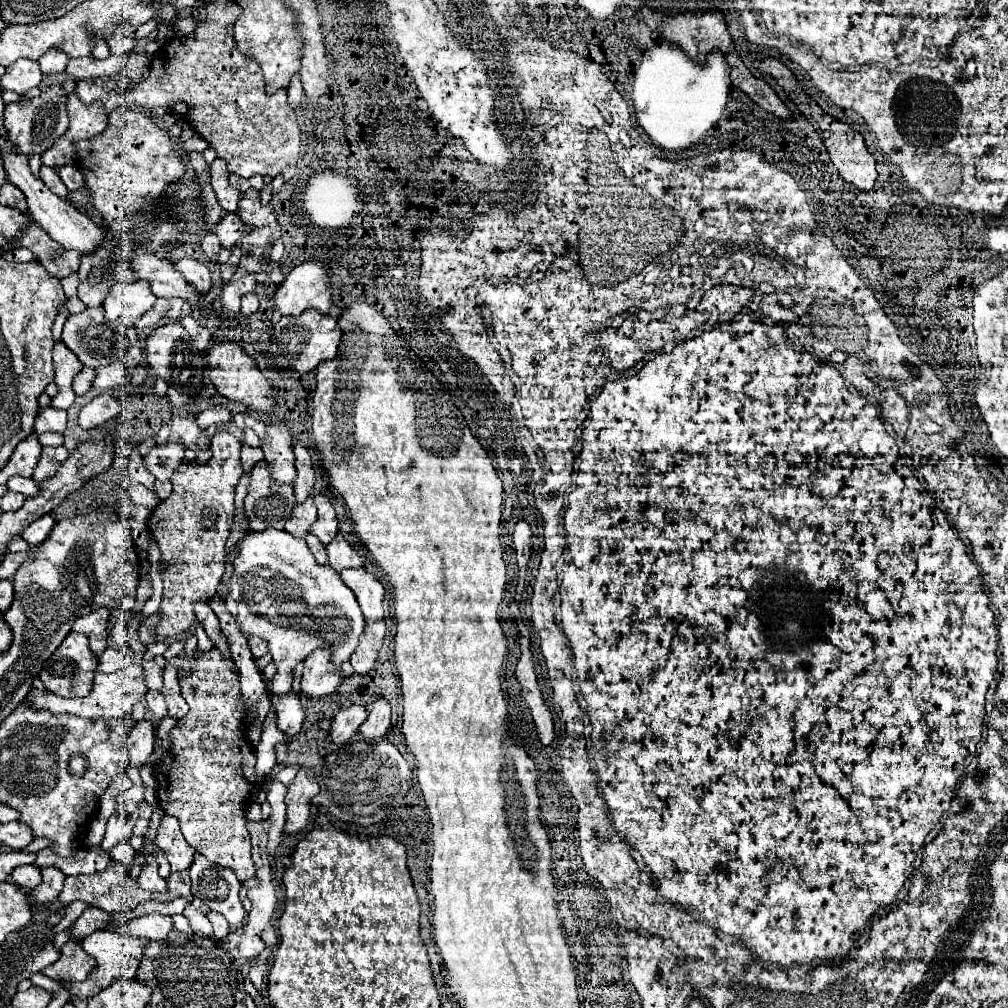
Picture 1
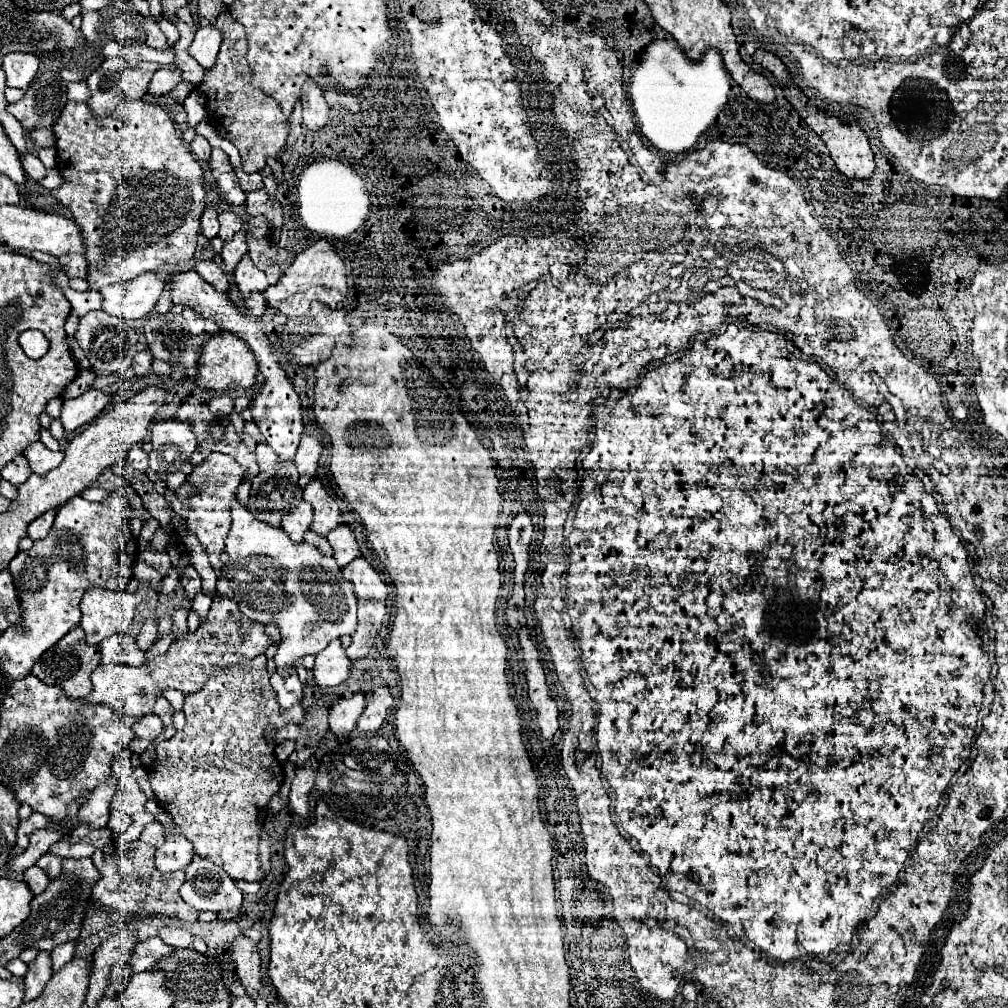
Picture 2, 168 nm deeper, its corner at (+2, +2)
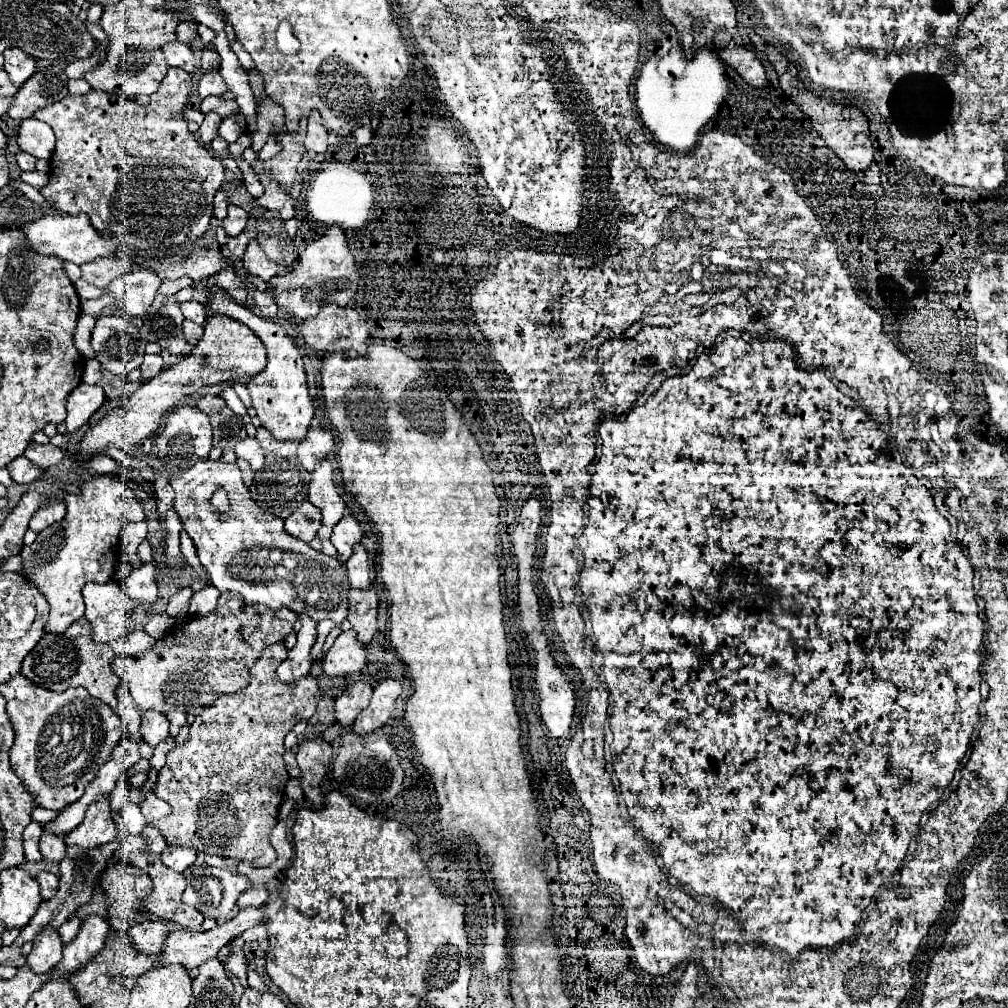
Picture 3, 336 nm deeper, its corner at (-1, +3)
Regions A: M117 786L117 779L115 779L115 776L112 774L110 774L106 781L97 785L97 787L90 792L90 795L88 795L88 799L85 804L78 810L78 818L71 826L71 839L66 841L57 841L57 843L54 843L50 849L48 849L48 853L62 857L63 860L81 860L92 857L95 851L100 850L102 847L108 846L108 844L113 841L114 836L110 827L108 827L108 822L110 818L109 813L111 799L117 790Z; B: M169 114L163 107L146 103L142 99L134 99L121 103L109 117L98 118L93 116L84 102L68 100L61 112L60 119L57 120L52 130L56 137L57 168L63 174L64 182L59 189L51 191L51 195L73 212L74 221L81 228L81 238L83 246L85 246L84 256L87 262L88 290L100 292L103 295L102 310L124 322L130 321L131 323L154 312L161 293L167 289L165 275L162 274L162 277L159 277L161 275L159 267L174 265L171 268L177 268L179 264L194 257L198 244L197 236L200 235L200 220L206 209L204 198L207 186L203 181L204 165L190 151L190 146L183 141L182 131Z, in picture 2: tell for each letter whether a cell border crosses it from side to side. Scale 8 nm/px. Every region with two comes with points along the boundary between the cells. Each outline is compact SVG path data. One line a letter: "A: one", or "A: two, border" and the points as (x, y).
A: two, border (107, 826), (96, 828), (86, 823), (79, 823), (72, 830)
B: two, border (158, 273), (155, 271), (143, 272), (129, 280), (108, 284), (99, 291)

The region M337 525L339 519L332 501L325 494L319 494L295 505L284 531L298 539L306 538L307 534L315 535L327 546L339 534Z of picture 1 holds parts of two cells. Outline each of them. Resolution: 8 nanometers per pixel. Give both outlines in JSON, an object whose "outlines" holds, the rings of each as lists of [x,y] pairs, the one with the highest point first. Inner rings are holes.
{"outlines":[[[[325,494],[312,497],[318,510],[317,521],[311,525],[310,534],[318,537],[319,541],[327,546],[338,533],[339,519],[332,501]]],[[[307,497],[303,503],[295,505],[291,517],[287,518],[284,531],[291,533],[298,539],[306,538],[310,534],[310,528],[317,521],[318,510],[316,509],[314,499]]]]}

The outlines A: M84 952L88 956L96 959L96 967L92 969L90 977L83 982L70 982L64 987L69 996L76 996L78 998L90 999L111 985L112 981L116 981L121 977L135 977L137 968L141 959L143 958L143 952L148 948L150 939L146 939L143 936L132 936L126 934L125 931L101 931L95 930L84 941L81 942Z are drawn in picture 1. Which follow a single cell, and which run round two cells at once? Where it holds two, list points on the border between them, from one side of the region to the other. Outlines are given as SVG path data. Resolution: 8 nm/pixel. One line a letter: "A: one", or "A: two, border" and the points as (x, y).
A: one

